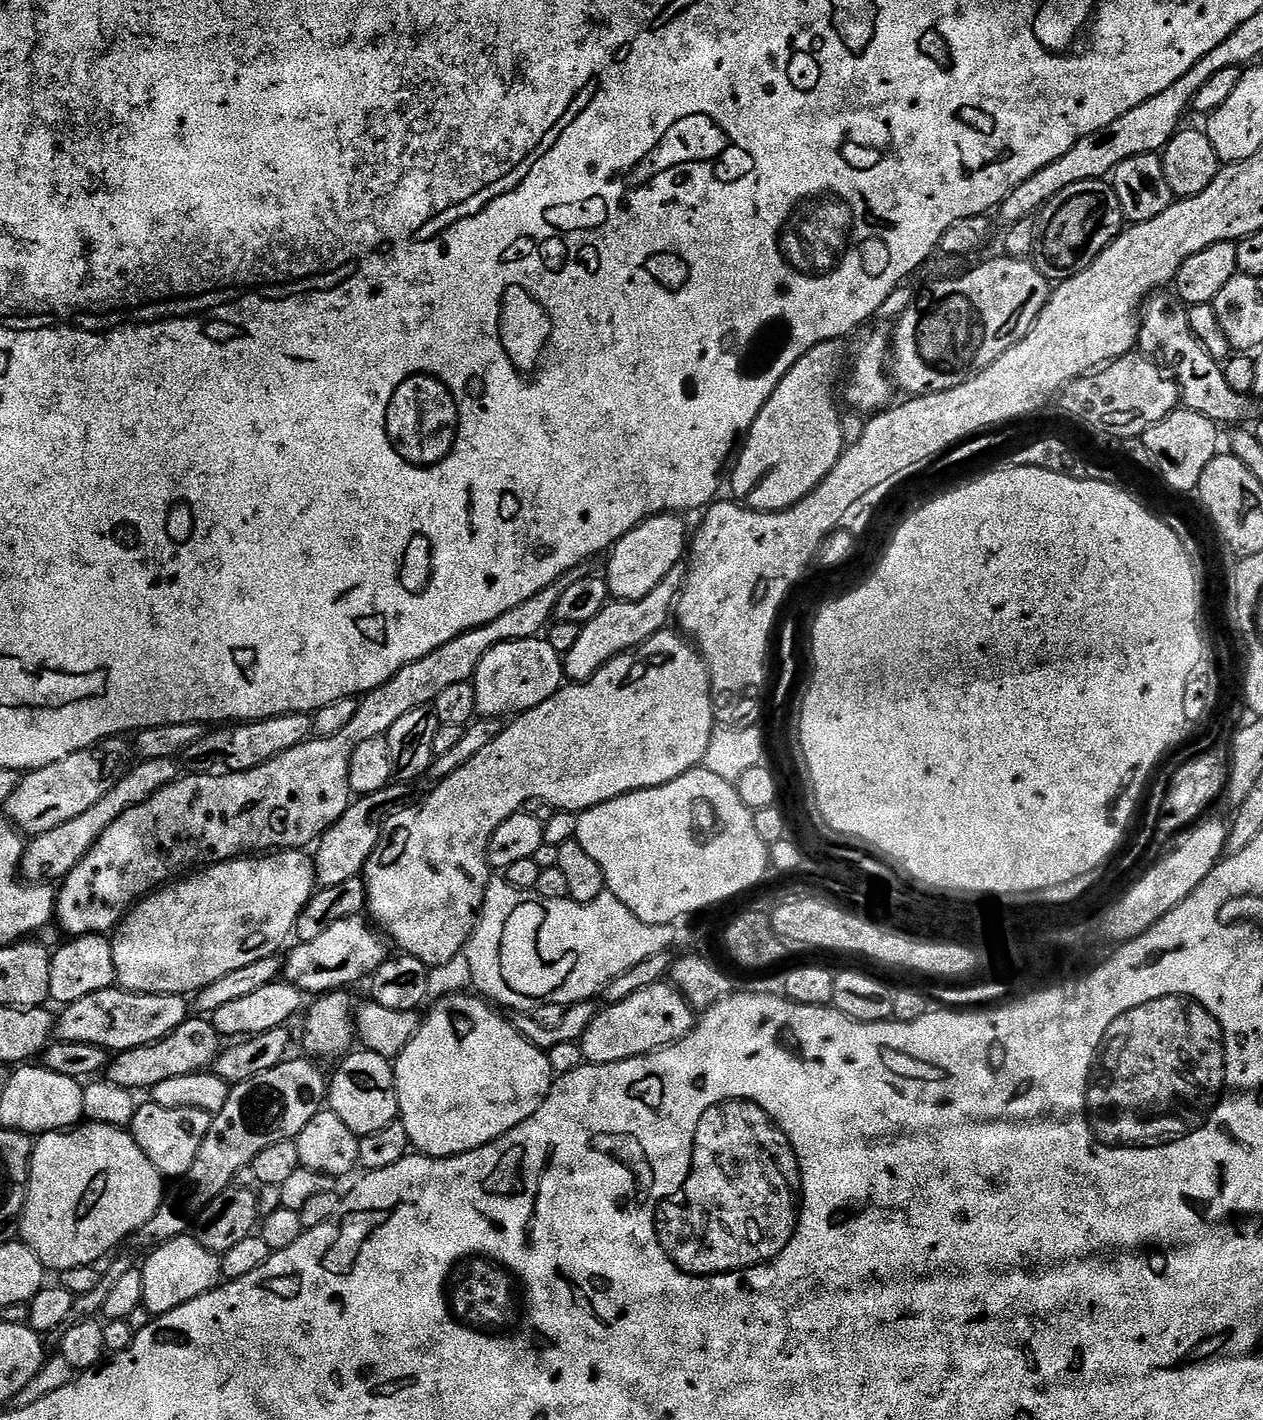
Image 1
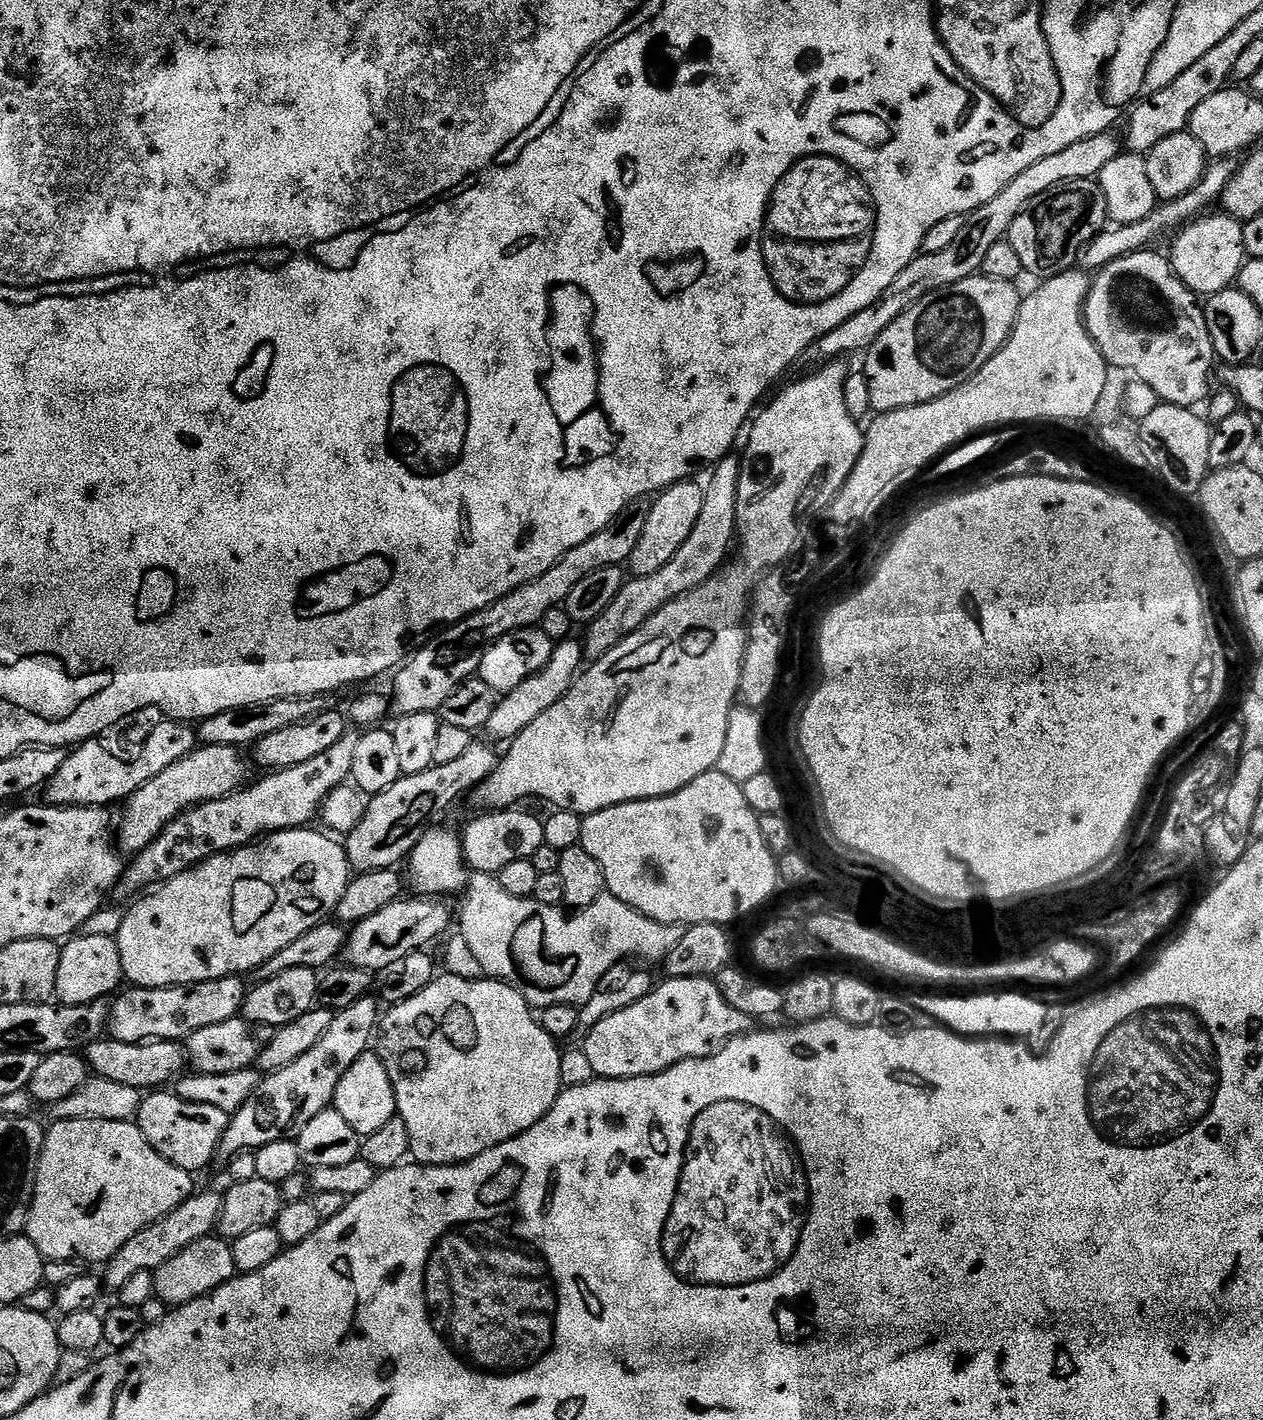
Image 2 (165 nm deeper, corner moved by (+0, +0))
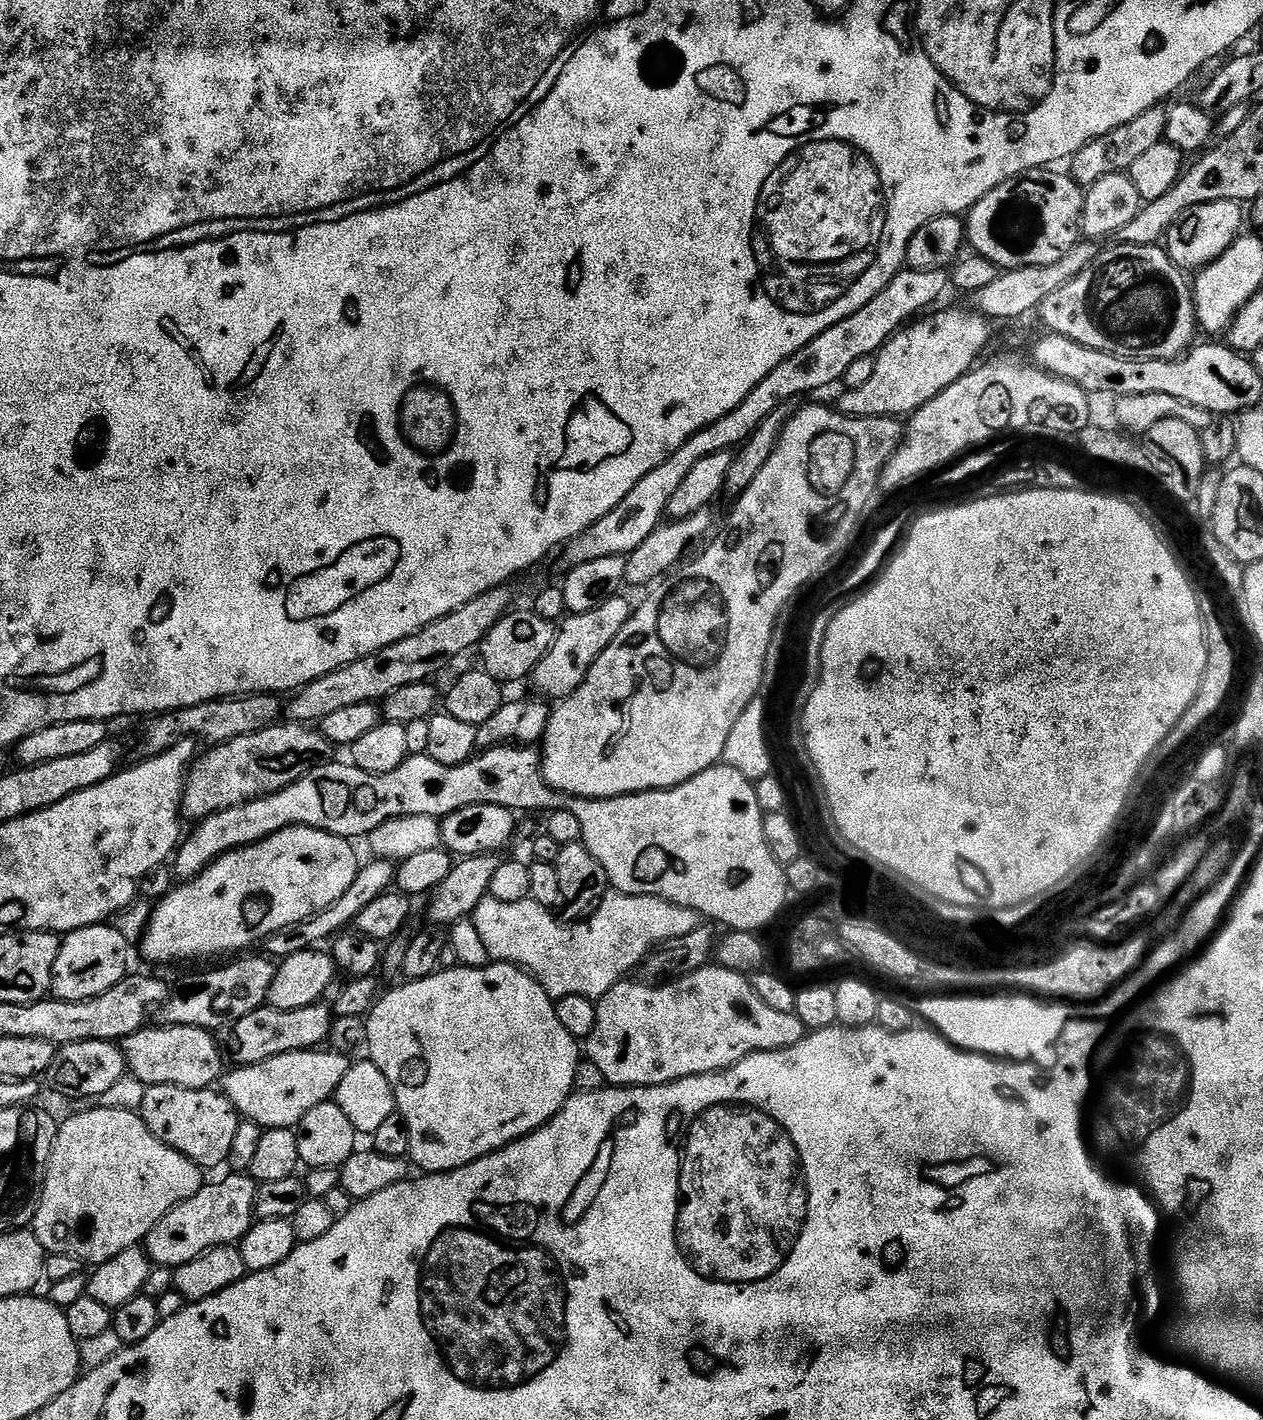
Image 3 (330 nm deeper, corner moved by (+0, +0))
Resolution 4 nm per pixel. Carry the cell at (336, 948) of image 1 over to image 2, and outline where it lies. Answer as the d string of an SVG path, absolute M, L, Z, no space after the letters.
M444 898L416 899L420 900L395 900L390 902L390 906L382 906L378 914L370 914L370 918L351 925L346 936L343 959L355 968L367 968L369 972L378 974L386 966L398 962L398 958L406 958L406 954L427 949L427 944L435 936L443 937L449 931L448 923L451 920L453 923L454 908Z

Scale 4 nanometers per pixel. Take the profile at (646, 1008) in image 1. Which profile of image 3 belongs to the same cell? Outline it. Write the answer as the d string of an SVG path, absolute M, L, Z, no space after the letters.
M709 966L669 979L664 982L668 984L660 984L657 988L632 979L621 980L605 996L599 997L594 1030L586 1041L587 1059L602 1070L605 1081L612 1086L653 1088L659 1084L673 1084L682 1078L723 1072L755 1052L777 1052L794 1046L806 1035L804 1023L795 1012L782 1014L766 1006L752 989L751 979L743 972Z

